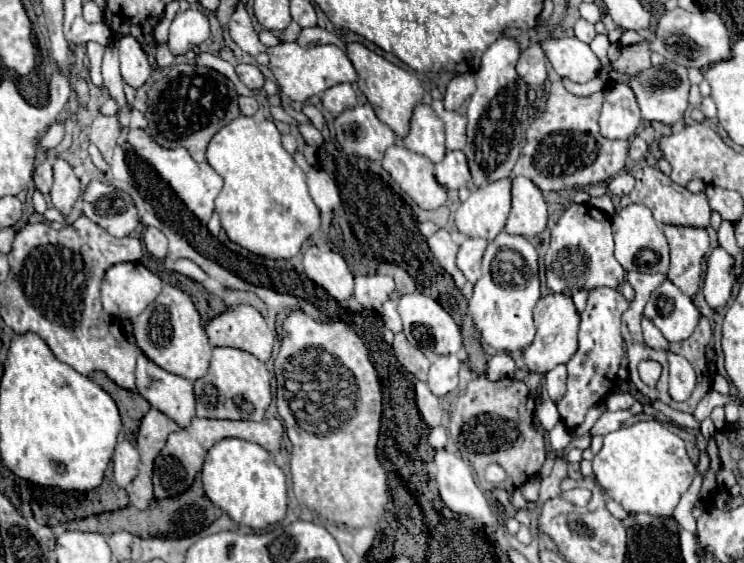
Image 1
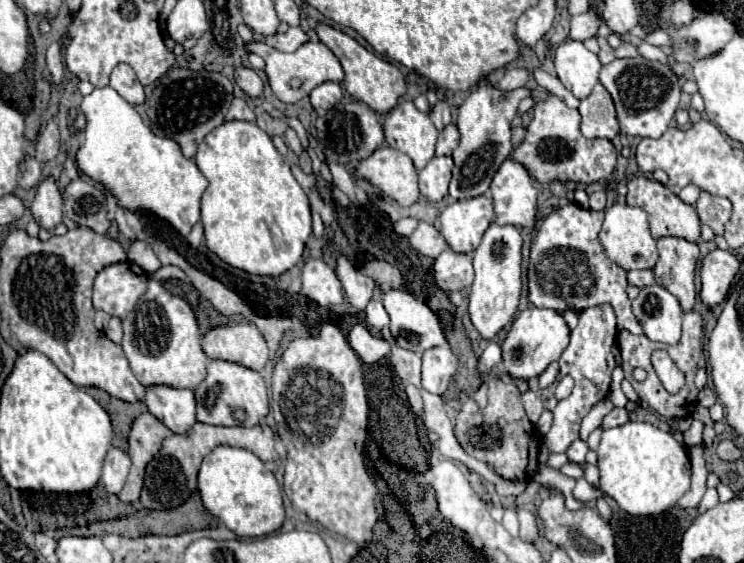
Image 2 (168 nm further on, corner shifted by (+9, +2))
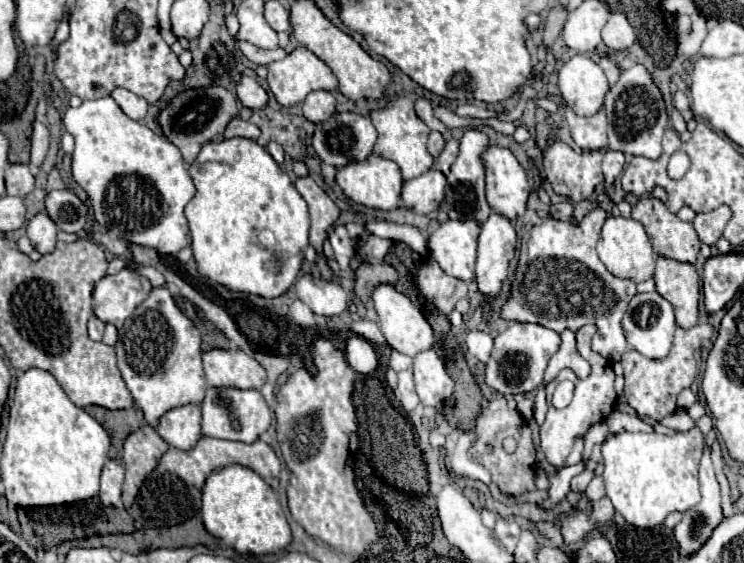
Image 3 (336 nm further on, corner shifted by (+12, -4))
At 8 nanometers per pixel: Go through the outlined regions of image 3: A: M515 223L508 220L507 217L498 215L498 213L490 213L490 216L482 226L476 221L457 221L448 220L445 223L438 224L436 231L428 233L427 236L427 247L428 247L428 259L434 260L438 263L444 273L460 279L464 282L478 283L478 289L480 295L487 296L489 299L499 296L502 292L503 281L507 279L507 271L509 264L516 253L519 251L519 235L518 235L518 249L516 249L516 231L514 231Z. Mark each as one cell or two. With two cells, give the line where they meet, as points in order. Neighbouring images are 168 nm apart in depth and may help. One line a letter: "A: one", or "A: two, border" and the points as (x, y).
A: two, border (480, 226), (476, 239), (474, 282)

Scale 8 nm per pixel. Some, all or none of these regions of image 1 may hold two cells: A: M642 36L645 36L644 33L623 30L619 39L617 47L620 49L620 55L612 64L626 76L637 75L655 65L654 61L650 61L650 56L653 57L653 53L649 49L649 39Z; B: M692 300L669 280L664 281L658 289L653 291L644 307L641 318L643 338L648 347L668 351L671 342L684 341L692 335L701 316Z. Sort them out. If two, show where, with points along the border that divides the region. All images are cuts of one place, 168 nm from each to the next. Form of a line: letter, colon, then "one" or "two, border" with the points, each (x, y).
A: two, border (648, 41), (636, 41), (620, 49)
B: two, border (643, 316), (658, 329), (670, 342)

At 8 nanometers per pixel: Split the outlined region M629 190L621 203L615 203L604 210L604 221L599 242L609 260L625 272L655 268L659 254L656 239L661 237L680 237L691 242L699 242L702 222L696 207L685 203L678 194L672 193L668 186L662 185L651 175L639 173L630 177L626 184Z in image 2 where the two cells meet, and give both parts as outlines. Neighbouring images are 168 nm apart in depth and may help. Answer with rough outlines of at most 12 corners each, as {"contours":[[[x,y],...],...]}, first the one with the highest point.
{"contours":[[[651,175],[630,177],[624,201],[648,215],[653,238],[699,242],[702,222]],[[624,200],[604,210],[599,242],[625,272],[655,268],[648,215]]]}

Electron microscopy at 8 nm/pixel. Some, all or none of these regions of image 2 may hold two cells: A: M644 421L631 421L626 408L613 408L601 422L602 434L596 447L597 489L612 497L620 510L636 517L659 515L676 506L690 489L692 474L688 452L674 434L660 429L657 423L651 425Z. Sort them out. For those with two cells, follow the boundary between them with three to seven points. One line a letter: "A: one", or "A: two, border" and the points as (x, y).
A: two, border (629, 420), (615, 426), (602, 430)

